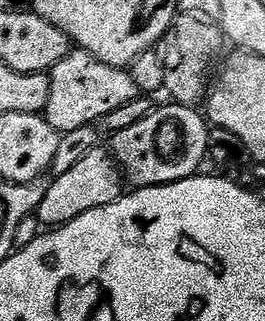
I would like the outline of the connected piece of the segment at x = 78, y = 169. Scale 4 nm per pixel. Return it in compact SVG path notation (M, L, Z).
M103 149L86 153L86 157L78 161L78 165L70 165L66 173L56 175L53 180L52 184L44 187L44 196L34 212L35 218L40 218L45 223L43 226L48 229L55 229L63 223L74 221L82 217L82 213L90 213L90 209L110 205L120 198L126 187L122 172L116 166L116 160Z

